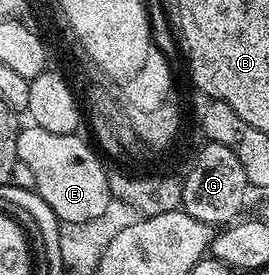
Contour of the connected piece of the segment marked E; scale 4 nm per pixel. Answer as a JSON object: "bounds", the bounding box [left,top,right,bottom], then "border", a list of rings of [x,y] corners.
{"bounds":[17,123,113,224],"border":[[[34,123],[20,128],[17,139],[17,160],[25,163],[33,171],[34,190],[55,212],[60,222],[69,224],[87,224],[97,216],[104,214],[113,200],[107,182],[107,169],[99,162],[100,154],[93,148],[90,140],[82,141],[78,132],[54,133],[37,127]]]}

